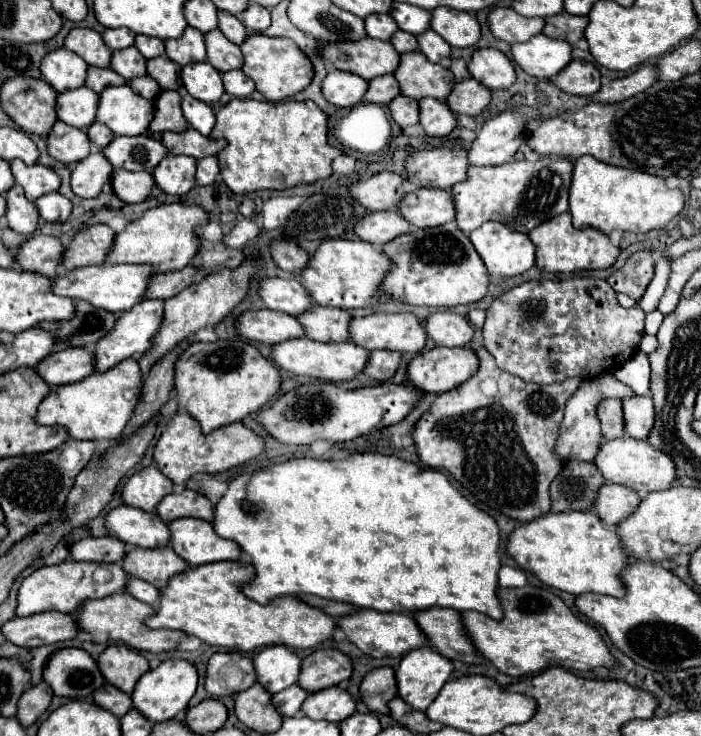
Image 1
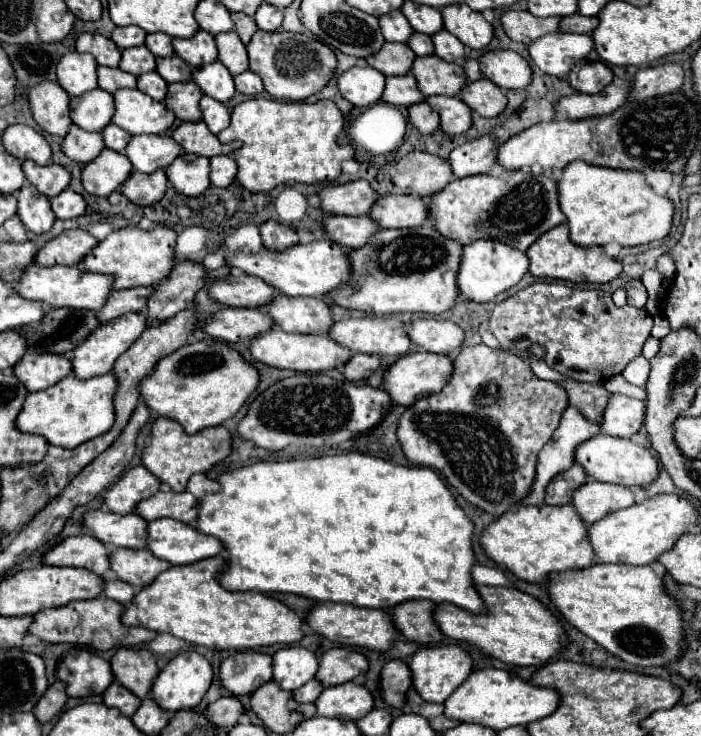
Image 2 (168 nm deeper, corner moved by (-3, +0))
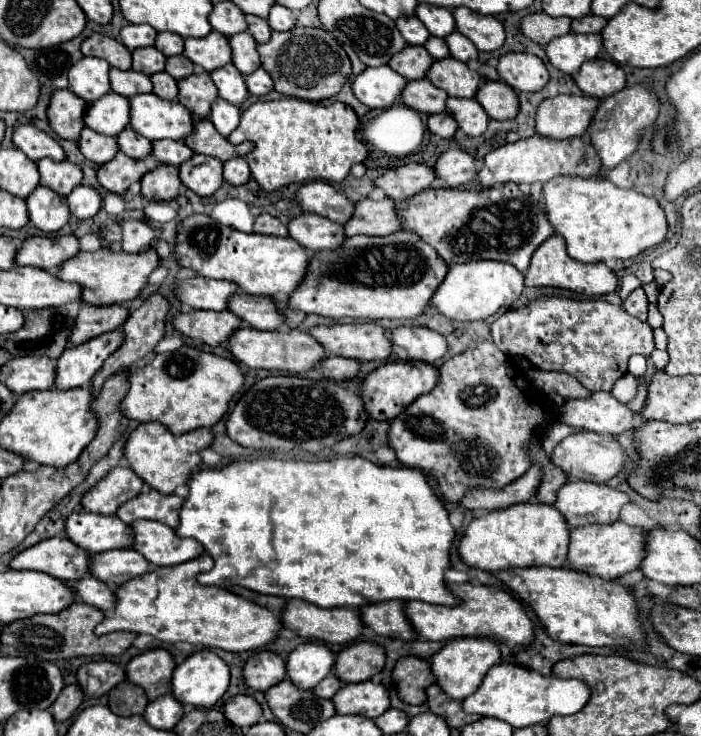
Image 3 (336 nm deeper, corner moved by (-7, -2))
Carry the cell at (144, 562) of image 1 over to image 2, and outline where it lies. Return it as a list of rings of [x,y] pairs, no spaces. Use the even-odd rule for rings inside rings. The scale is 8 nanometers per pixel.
[[[112,549],[110,553],[110,569],[118,579],[138,589],[150,585],[166,567],[170,565],[150,555],[146,549]]]

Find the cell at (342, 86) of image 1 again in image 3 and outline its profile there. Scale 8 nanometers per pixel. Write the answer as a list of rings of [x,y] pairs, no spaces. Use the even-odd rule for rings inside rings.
[[[388,65],[382,67],[366,67],[352,83],[352,91],[356,99],[370,109],[384,109],[392,107],[400,93],[402,87],[406,85],[406,79],[392,71]]]

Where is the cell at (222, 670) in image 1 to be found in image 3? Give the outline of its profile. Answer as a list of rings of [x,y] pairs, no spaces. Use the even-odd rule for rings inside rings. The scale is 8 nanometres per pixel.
[[[258,651],[244,663],[242,675],[252,691],[266,691],[286,677],[286,663],[276,653]]]

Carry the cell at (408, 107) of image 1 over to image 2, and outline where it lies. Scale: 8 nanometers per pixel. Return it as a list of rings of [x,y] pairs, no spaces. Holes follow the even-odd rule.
[[[416,103],[408,111],[410,111],[412,125],[420,133],[426,133],[428,135],[428,133],[434,133],[440,127],[440,115],[436,111],[432,111],[432,107],[428,103]]]

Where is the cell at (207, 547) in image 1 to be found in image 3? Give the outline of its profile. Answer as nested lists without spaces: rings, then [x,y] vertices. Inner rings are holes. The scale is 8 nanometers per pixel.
[[[134,521],[132,529],[136,533],[134,549],[156,567],[186,563],[204,553],[198,541],[174,537],[174,529],[158,521]]]

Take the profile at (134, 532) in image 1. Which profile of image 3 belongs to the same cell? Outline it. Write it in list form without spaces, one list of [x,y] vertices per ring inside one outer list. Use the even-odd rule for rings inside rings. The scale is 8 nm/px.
[[[88,511],[72,513],[66,519],[66,537],[90,553],[130,549],[134,545],[134,531],[130,525],[118,521],[116,515],[108,517]]]

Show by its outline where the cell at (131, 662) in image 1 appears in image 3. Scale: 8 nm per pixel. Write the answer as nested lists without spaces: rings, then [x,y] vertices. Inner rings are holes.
[[[150,649],[130,659],[126,665],[126,679],[142,687],[148,699],[170,693],[170,679],[174,671],[172,655],[166,649]]]

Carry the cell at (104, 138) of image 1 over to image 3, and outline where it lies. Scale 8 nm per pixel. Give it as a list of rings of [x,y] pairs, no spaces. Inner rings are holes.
[[[126,127],[122,133],[118,133],[116,141],[118,141],[118,149],[132,159],[146,159],[150,153],[150,141],[142,135],[138,135],[136,131],[132,131],[130,127]]]

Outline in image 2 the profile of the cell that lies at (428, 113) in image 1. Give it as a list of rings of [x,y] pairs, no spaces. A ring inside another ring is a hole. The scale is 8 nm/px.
[[[436,95],[426,99],[430,107],[440,115],[440,127],[448,135],[466,133],[472,125],[472,111],[460,97]]]

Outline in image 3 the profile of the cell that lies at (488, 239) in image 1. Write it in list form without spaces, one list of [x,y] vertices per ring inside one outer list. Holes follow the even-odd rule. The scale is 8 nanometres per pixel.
[[[470,261],[466,265],[452,265],[446,281],[438,287],[432,297],[432,305],[438,307],[450,319],[456,321],[476,321],[486,319],[498,309],[512,305],[524,289],[524,273],[514,269],[504,261]]]

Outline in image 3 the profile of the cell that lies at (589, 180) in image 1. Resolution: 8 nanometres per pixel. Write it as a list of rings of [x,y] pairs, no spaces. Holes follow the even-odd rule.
[[[554,177],[544,183],[544,201],[550,223],[556,233],[564,235],[568,255],[576,261],[630,259],[660,245],[668,233],[666,213],[654,197],[616,187],[604,177]]]

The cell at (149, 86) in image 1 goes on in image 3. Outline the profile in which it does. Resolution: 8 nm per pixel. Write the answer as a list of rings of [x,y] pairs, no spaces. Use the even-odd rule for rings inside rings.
[[[154,73],[150,77],[150,81],[154,85],[154,89],[152,89],[154,95],[158,95],[158,97],[162,97],[166,101],[174,101],[176,99],[178,87],[176,87],[176,81],[168,73]]]

